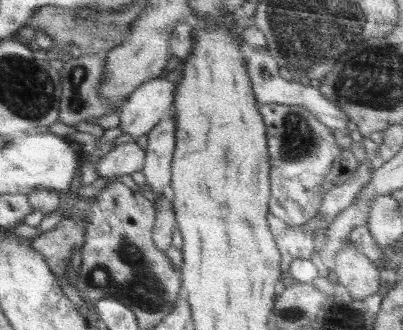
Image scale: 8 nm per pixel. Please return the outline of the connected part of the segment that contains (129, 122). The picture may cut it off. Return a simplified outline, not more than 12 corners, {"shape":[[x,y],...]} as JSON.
{"shape":[[166,74],[139,86],[121,107],[124,135],[146,136],[173,106]]}

